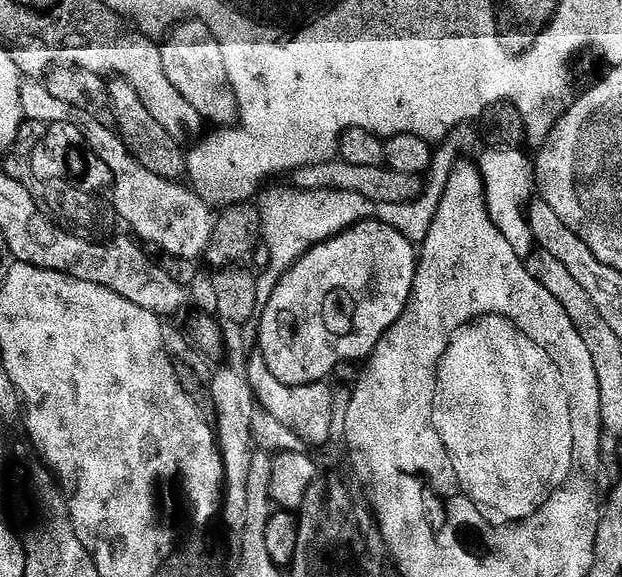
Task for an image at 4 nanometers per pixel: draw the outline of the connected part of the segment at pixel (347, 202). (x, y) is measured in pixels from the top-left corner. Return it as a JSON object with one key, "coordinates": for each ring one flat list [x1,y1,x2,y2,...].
{"coordinates":[[294,187,277,189,263,201,259,217,263,220,261,241,267,244,267,270,257,277,260,290,270,291,283,274,300,261,308,251,330,237,336,237,347,229,353,228,358,221,374,218,377,206,366,201,356,193,345,191,305,191]]}

